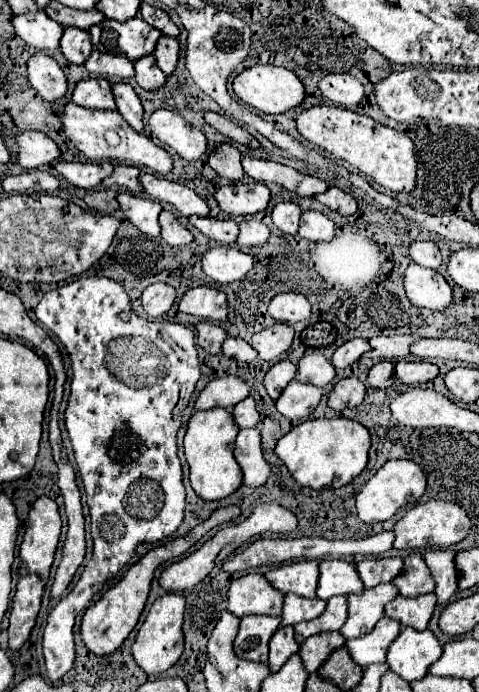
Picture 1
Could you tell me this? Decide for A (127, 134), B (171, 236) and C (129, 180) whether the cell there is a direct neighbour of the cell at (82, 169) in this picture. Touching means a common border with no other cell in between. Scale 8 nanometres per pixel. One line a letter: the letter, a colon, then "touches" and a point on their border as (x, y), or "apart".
A: touches (102, 161)
B: apart
C: touches (109, 175)

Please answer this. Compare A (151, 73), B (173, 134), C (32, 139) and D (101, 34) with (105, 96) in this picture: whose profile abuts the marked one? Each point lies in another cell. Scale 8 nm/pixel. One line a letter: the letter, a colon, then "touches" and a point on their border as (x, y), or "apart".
A: apart
B: apart
C: apart
D: apart

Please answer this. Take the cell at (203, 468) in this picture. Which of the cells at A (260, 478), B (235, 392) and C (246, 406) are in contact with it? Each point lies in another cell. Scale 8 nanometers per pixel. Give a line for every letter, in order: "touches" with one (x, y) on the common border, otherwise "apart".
A: touches (235, 458)
B: touches (214, 408)
C: touches (233, 419)

